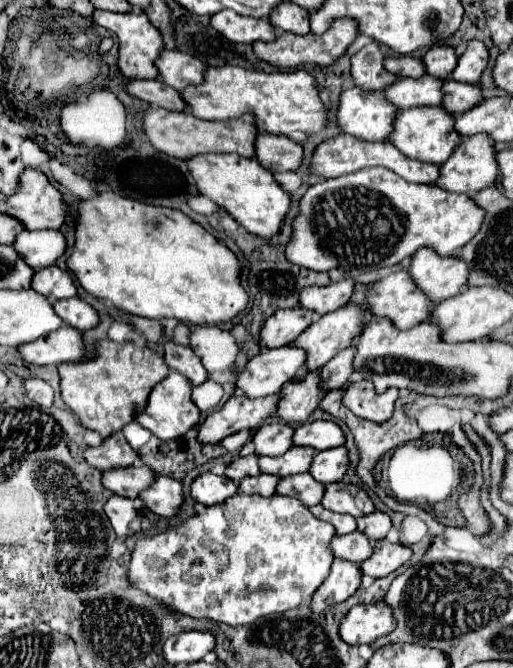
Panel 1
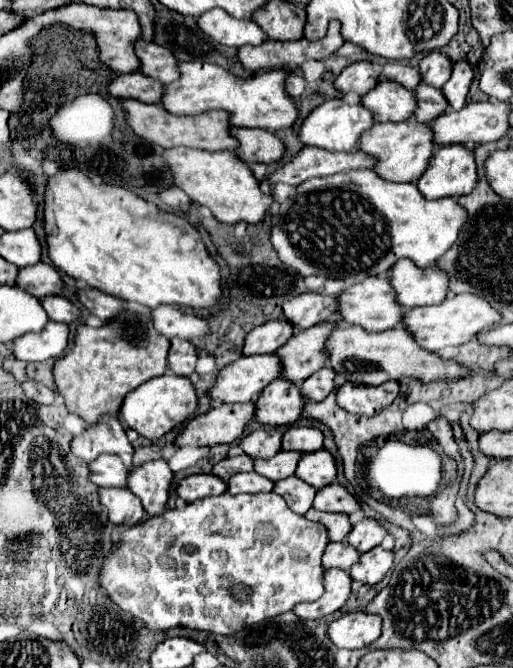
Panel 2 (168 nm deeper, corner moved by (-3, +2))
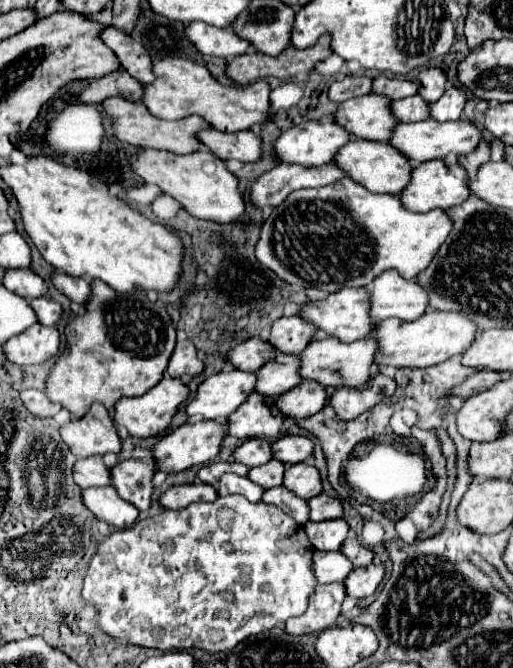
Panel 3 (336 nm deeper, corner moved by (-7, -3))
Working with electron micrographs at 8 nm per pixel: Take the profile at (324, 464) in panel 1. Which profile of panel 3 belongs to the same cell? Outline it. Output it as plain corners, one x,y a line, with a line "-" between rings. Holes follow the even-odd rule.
296,463
284,471
284,483
290,493
296,493
296,497
302,497
308,501
314,495
322,493
320,473
314,465
308,463

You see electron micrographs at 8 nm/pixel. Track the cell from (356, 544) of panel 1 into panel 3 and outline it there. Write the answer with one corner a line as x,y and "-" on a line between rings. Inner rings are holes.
316,551
312,555
312,573
318,583
342,583
352,569
340,551

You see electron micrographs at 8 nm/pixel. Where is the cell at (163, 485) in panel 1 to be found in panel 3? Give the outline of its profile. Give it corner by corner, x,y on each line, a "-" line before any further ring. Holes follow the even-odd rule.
136,459
120,461
110,469
110,477
112,477
110,485
118,491
122,499
132,503
140,511
146,511
150,507
150,495
154,491
152,463
142,463

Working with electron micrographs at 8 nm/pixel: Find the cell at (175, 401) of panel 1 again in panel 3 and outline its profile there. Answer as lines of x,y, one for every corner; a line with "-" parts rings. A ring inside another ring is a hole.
164,377
158,385
154,385
148,393
140,397
124,397
114,405
114,421
128,429
132,437
152,437
160,435
168,429
178,405
188,397
188,387
180,379

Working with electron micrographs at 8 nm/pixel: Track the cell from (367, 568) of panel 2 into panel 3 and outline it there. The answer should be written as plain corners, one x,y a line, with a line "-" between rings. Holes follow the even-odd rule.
370,563
366,567
352,569
352,573
344,579
346,595
354,599
370,597
376,591
378,583
382,581
382,575
384,575
384,567
380,563

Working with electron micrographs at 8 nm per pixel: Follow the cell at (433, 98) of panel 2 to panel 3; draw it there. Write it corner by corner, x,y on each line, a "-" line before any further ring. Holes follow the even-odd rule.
420,95
392,101
390,107
392,107
392,115
396,117
398,123
414,123
414,121
430,119
428,103
424,103
424,99
420,99

